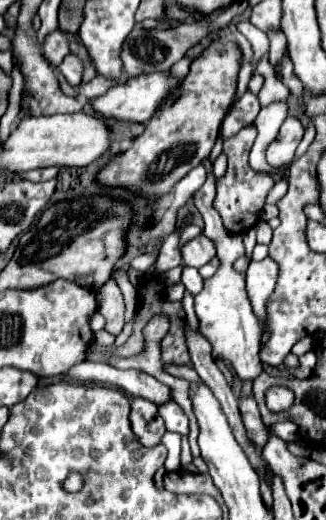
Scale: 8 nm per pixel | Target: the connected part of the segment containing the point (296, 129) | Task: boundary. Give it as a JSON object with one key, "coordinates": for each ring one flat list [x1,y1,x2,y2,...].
{"coordinates":[[289,116,283,122,277,138,267,146,265,154,267,154,269,166,273,166,273,168,289,166,295,158,295,150,297,150,301,138,303,138,303,124,297,118]]}

